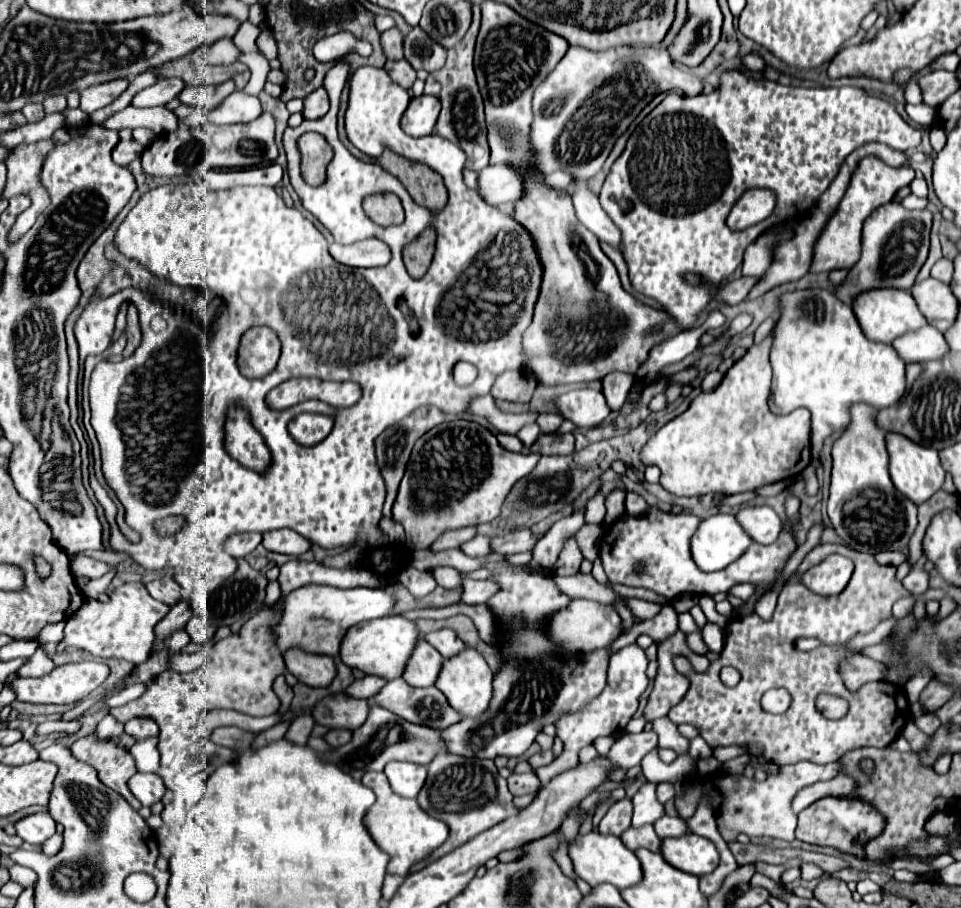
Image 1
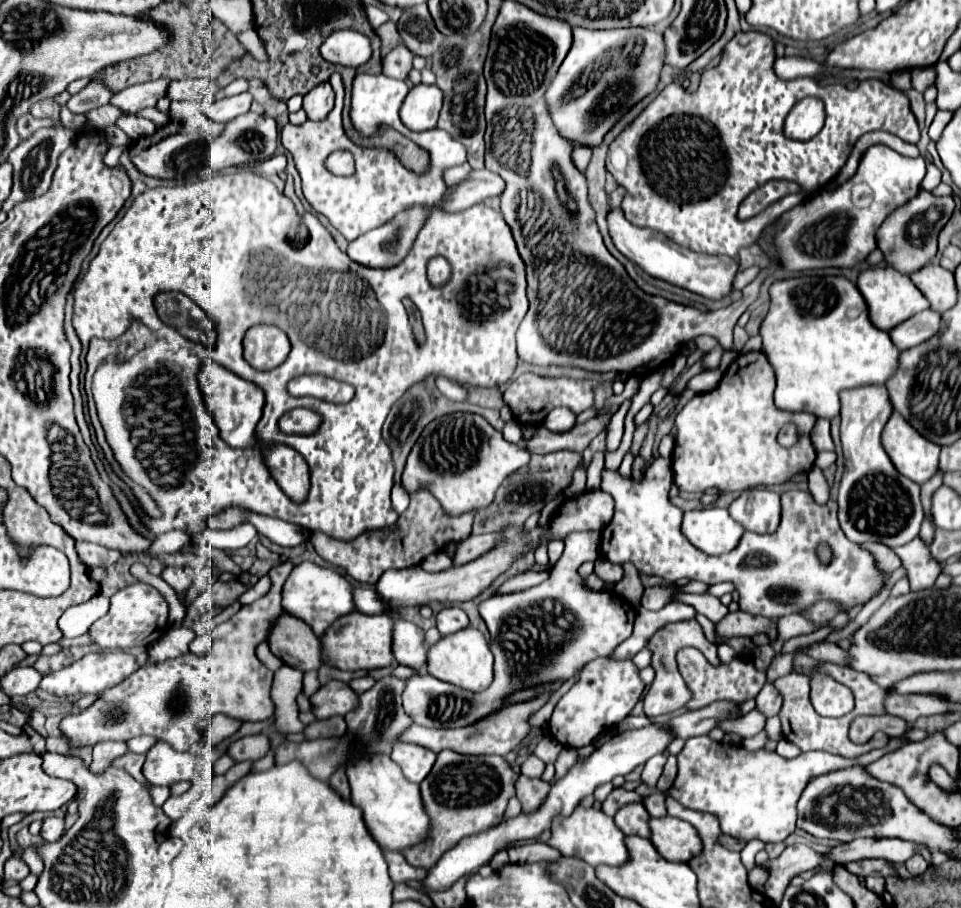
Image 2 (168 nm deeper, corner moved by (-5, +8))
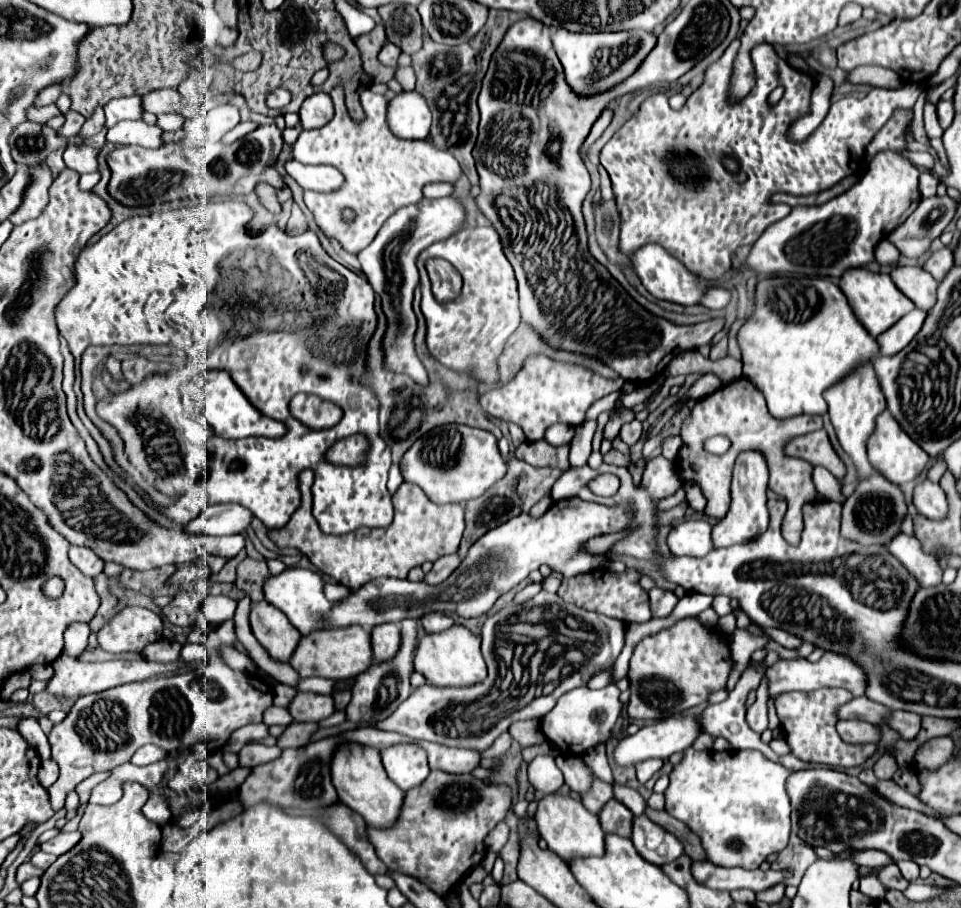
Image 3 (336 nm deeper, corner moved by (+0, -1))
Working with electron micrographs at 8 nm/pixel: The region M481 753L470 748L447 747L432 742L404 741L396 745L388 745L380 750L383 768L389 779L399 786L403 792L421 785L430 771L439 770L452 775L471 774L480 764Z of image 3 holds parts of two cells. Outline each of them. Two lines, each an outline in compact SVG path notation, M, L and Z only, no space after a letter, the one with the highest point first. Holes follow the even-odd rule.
M417 741L388 745L380 750L380 757L387 776L403 792L417 788L429 776L428 753Z
M427 741L419 744L428 753L430 771L439 770L452 775L471 774L480 765L481 753L470 748L447 747Z

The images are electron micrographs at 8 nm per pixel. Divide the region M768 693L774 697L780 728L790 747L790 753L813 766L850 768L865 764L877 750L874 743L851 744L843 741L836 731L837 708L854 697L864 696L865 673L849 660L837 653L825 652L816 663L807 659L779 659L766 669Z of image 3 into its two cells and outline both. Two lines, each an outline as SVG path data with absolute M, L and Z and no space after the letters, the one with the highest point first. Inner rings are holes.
M825 652L816 663L807 661L806 658L781 658L766 669L764 678L768 682L768 693L773 697L790 691L808 692L821 688L843 688L857 697L864 696L866 688L865 673L861 667L849 660L849 657L838 656L832 652Z
M821 688L808 692L790 691L774 696L774 706L781 722L780 728L790 747L790 753L813 766L828 766L838 769L865 764L865 761L872 757L877 750L876 744L845 742L835 727L838 722L837 708L853 698L852 693L843 688Z

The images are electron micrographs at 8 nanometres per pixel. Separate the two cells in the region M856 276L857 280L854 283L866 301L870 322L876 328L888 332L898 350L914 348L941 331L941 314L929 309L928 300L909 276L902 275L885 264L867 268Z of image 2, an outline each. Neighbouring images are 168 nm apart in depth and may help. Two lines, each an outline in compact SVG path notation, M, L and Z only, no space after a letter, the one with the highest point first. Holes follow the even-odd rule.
M881 264L878 267L867 268L856 276L857 280L854 283L866 301L870 322L884 332L890 333L892 328L905 323L905 320L929 309L928 300L912 283L910 277L895 271L891 266Z
M928 309L890 330L889 336L900 351L927 342L941 331L941 314Z

